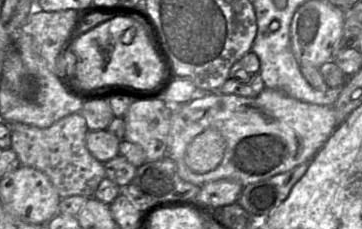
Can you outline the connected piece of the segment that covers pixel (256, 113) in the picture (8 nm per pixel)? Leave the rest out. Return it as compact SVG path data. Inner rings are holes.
M265 87L253 98L211 92L204 98L172 106L167 155L175 161L178 174L185 181L203 186L228 179L244 187L309 162L339 125L332 106L303 102L277 89ZM208 128L216 128L222 134L225 152L214 170L197 174L186 165L185 155L188 145Z

